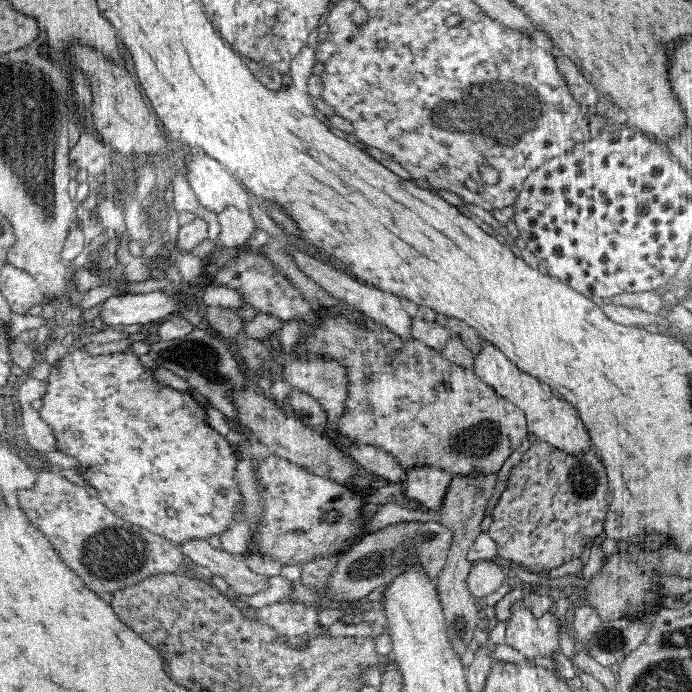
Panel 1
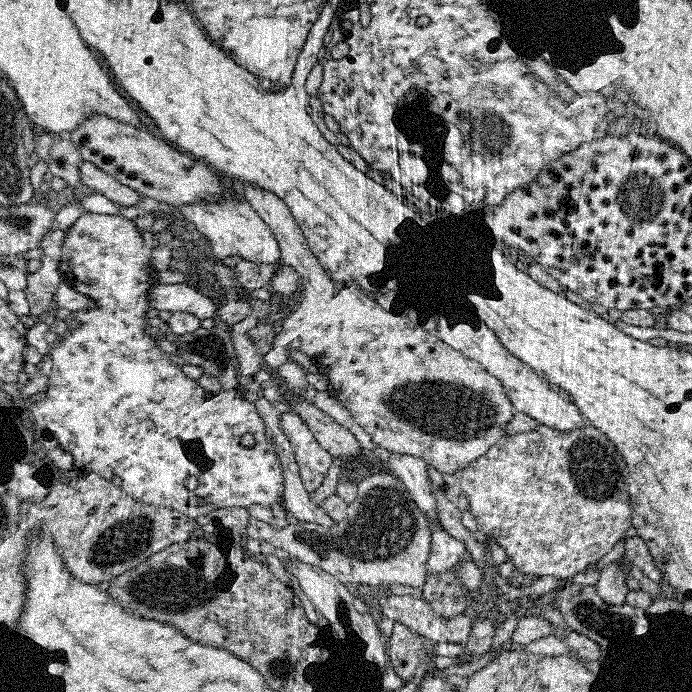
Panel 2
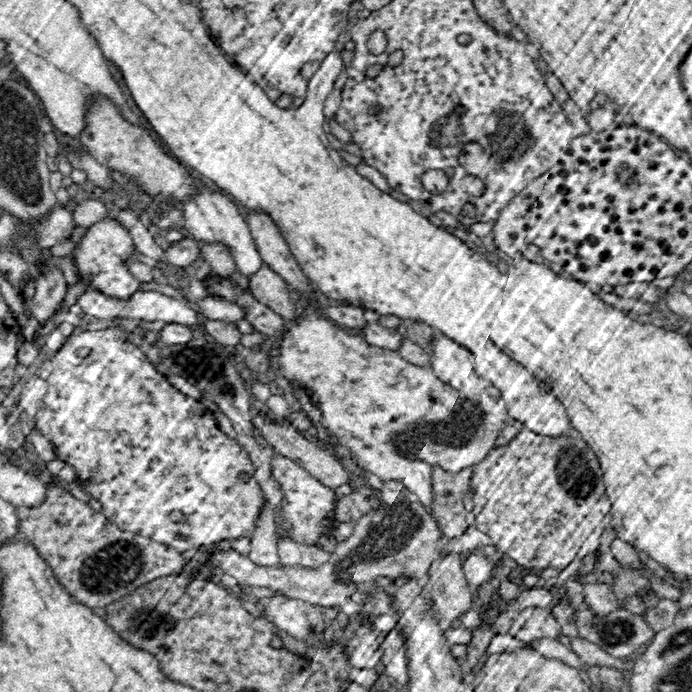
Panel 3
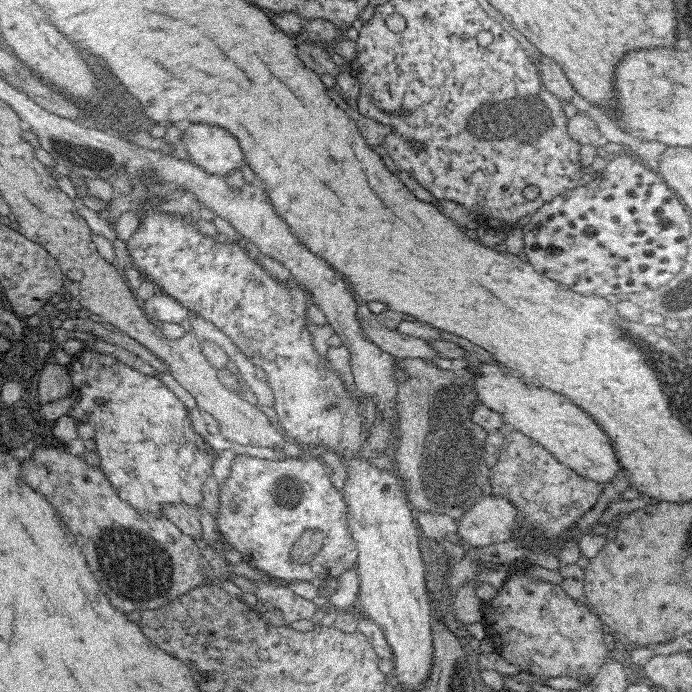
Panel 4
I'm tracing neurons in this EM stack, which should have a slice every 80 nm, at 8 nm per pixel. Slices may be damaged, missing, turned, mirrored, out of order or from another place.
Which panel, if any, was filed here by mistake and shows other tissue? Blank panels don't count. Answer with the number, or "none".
none

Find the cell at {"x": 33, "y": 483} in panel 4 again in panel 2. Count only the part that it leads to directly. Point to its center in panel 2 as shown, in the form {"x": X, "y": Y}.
{"x": 103, "y": 534}

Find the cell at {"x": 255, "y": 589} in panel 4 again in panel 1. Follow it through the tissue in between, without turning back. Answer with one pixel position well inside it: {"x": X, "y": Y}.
{"x": 295, "y": 620}

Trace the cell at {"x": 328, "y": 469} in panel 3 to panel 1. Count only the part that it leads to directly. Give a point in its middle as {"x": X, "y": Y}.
{"x": 289, "y": 438}

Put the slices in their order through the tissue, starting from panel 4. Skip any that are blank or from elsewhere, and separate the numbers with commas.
4, 1, 3, 2

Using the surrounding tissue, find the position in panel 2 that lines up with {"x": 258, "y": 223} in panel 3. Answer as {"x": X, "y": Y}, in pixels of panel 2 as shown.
{"x": 271, "y": 211}

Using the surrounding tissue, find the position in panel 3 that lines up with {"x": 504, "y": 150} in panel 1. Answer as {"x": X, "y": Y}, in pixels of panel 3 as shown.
{"x": 498, "y": 167}

